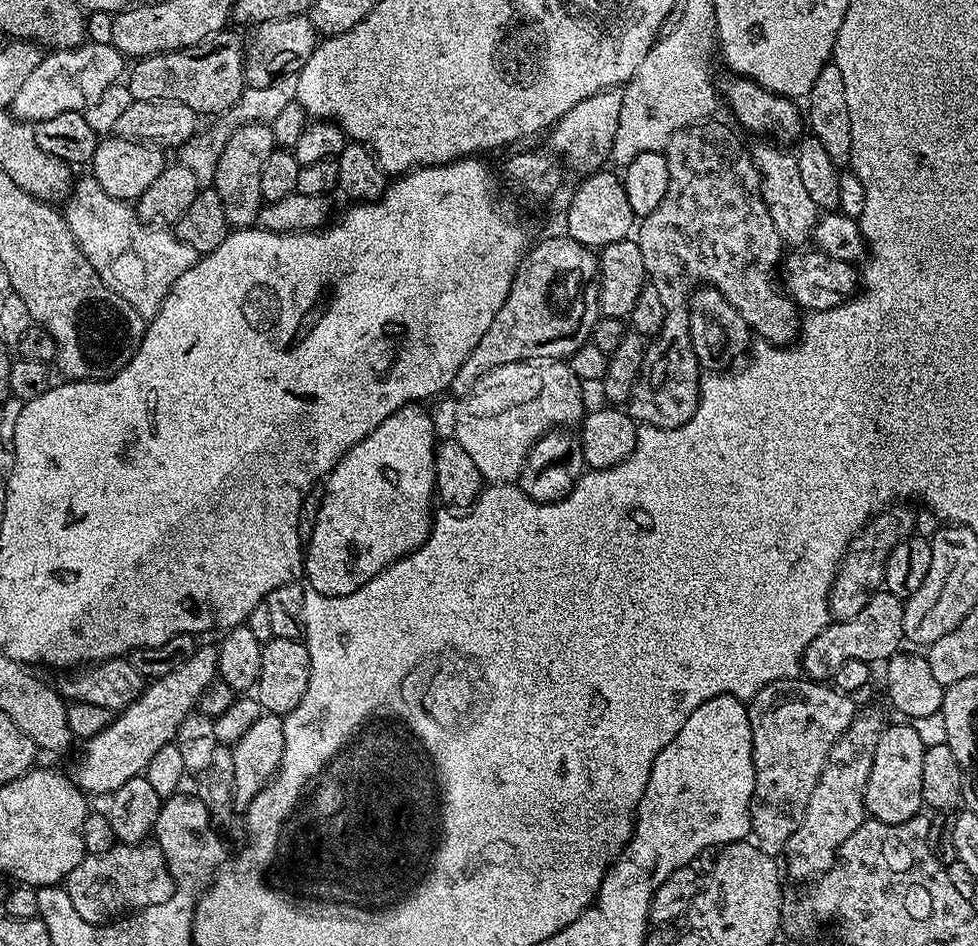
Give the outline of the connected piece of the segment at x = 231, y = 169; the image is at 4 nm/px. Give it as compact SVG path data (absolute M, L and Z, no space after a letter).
M243 124L241 128L233 130L226 146L222 146L211 187L215 188L218 198L222 200L222 210L226 210L226 218L233 229L250 228L259 221L262 166L276 149L272 129L266 124Z

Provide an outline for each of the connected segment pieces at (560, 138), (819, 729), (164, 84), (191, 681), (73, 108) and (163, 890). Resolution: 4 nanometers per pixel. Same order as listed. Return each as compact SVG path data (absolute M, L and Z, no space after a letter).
M619 87L607 88L566 110L566 114L561 120L557 120L547 133L547 147L561 157L569 169L572 168L579 174L591 174L601 171L609 163L612 147L614 146L614 134L618 134L618 114L622 114L623 91Z
M793 678L764 684L747 701L754 750L751 835L766 855L779 857L798 830L834 742L858 715L852 700L849 693L827 683Z
M232 30L216 32L210 38L202 38L202 42L194 42L189 48L179 48L177 52L159 52L157 56L146 56L135 61L136 64L127 69L126 83L133 100L173 100L182 102L182 106L190 106L197 114L204 112L227 113L246 87L244 83L244 46L241 37L235 36Z
M201 643L197 647L194 658L189 658L183 666L178 666L178 670L166 674L162 678L151 681L145 687L144 693L140 695L131 706L125 708L108 724L106 730L102 730L91 740L83 745L84 753L80 756L80 765L74 771L76 785L80 787L81 792L91 794L93 797L104 796L114 793L118 786L125 782L130 782L130 778L147 773L150 758L162 750L162 746L175 741L178 730L187 716L197 711L200 695L218 678L218 654L213 645Z
M85 42L76 48L52 50L41 59L40 65L26 77L26 83L14 94L10 105L13 116L21 121L39 122L46 118L54 118L67 112L84 112L94 101L125 75L126 58L112 44L94 44Z
M117 842L106 854L85 855L68 875L66 887L74 910L86 922L106 924L146 906L166 902L176 889L166 858L155 842L121 844Z

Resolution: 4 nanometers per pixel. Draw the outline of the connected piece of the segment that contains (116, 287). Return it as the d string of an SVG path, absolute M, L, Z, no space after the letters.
M90 174L85 175L85 180L77 179L73 183L63 201L62 215L74 242L82 250L86 262L94 266L98 278L102 278L114 294L126 298L126 302L145 318L158 314L174 282L178 282L198 259L194 246L186 246L175 231L164 226L141 224L129 201L110 198Z

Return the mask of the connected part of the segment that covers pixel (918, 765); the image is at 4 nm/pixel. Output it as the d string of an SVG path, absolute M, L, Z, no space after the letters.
M909 723L891 724L878 738L878 750L874 750L874 766L870 770L870 782L866 790L864 806L867 815L887 824L904 822L917 815L925 807L922 798L922 758L925 746Z

